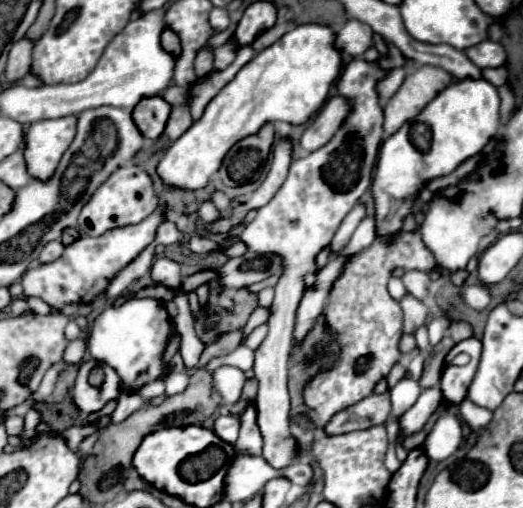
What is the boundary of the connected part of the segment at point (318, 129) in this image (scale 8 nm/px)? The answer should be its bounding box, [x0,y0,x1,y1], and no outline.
[301,96,351,152]

